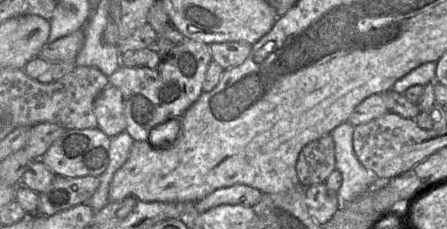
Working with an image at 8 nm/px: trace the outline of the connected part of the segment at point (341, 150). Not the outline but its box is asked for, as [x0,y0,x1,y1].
[330,122,388,207]

